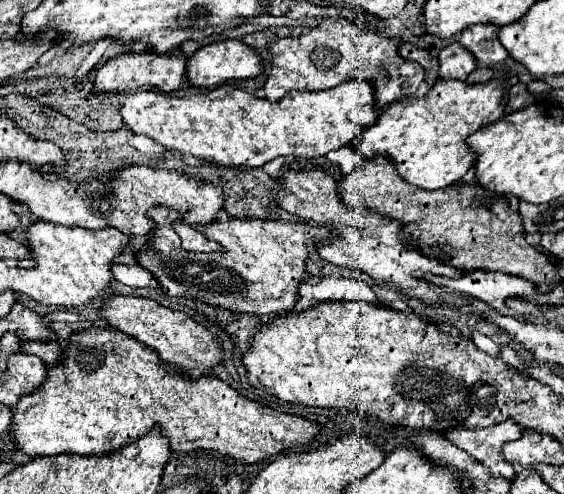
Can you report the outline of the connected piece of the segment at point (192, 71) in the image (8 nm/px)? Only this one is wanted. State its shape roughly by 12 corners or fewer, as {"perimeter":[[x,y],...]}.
{"perimeter":[[240,39],[204,45],[186,65],[194,87],[250,79],[260,53]]}

